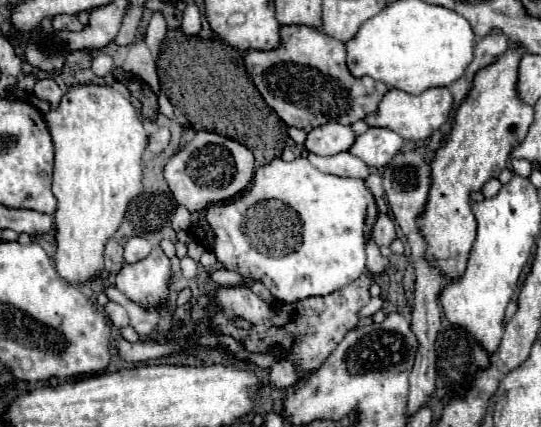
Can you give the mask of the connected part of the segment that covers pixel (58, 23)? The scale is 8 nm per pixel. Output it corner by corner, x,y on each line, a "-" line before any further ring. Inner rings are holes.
55,16
53,18
53,28
55,30
79,32
79,30
83,30
83,24
77,20
77,16

